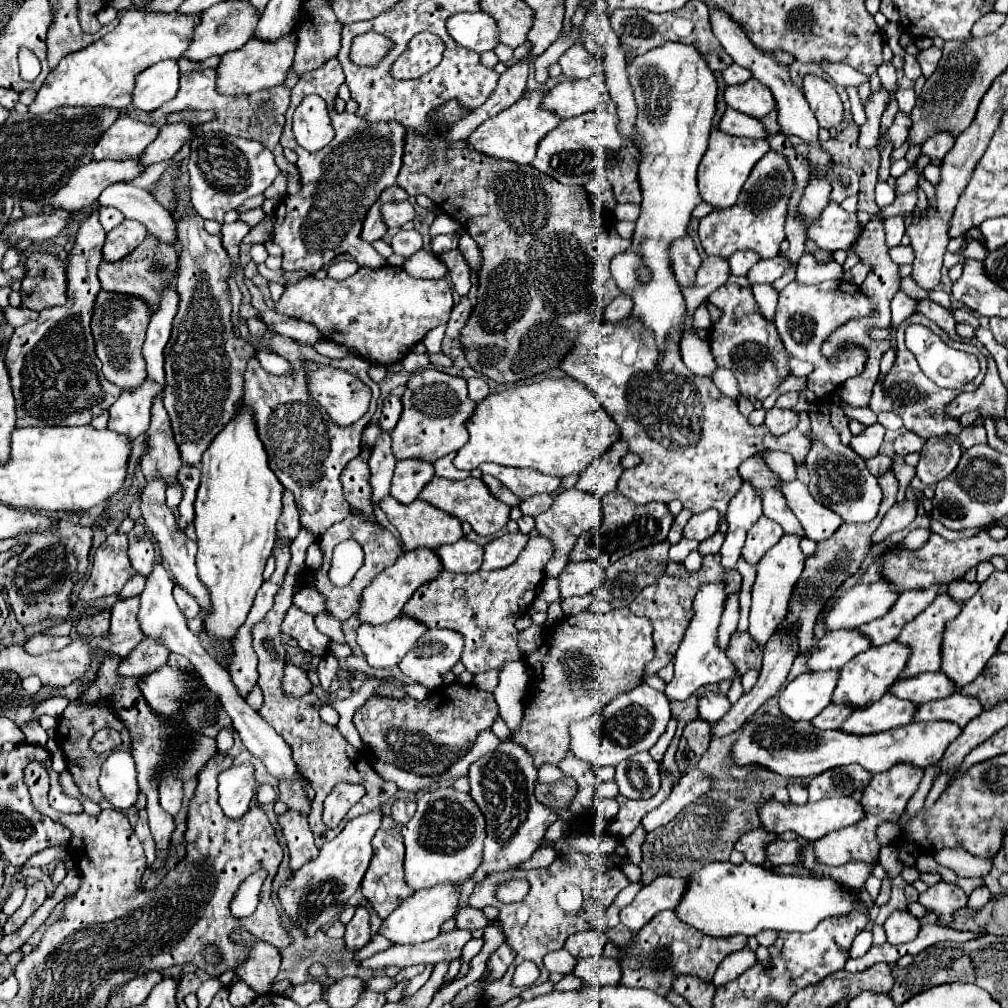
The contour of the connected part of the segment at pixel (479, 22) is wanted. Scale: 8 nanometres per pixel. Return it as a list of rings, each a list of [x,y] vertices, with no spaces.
[[[482,11],[456,13],[446,21],[446,29],[458,45],[478,53],[492,51],[498,43],[498,25]]]

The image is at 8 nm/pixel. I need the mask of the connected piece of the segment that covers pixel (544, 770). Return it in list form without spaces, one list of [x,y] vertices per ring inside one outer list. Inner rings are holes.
[[[542,765],[542,767],[540,767],[540,777],[538,777],[538,781],[540,781],[542,785],[552,785],[552,783],[560,781],[562,777],[564,777],[564,773],[562,773],[558,767],[554,767],[554,765]]]

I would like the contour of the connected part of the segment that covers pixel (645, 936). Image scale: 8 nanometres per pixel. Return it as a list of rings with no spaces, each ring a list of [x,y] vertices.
[[[660,911],[644,929],[636,933],[636,945],[622,949],[622,985],[652,989],[658,995],[666,995],[672,979],[680,973],[698,975],[704,981],[712,981],[714,971],[722,957],[738,951],[746,945],[744,935],[734,937],[710,937],[692,925],[684,925],[674,911]]]

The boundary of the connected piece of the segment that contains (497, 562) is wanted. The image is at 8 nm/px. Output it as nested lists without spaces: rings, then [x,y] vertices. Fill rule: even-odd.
[[[506,533],[494,541],[490,541],[484,547],[484,563],[482,569],[484,571],[492,571],[492,569],[502,569],[506,565],[512,565],[516,561],[516,557],[520,555],[520,551],[526,547],[528,535],[524,533]]]

